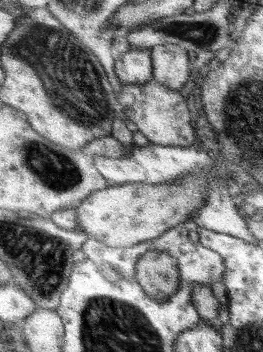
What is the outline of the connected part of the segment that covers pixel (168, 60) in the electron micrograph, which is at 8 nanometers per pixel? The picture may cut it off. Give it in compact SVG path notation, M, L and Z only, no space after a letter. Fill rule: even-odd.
M162 44L150 49L152 80L170 90L180 91L191 72L188 52L176 44Z

